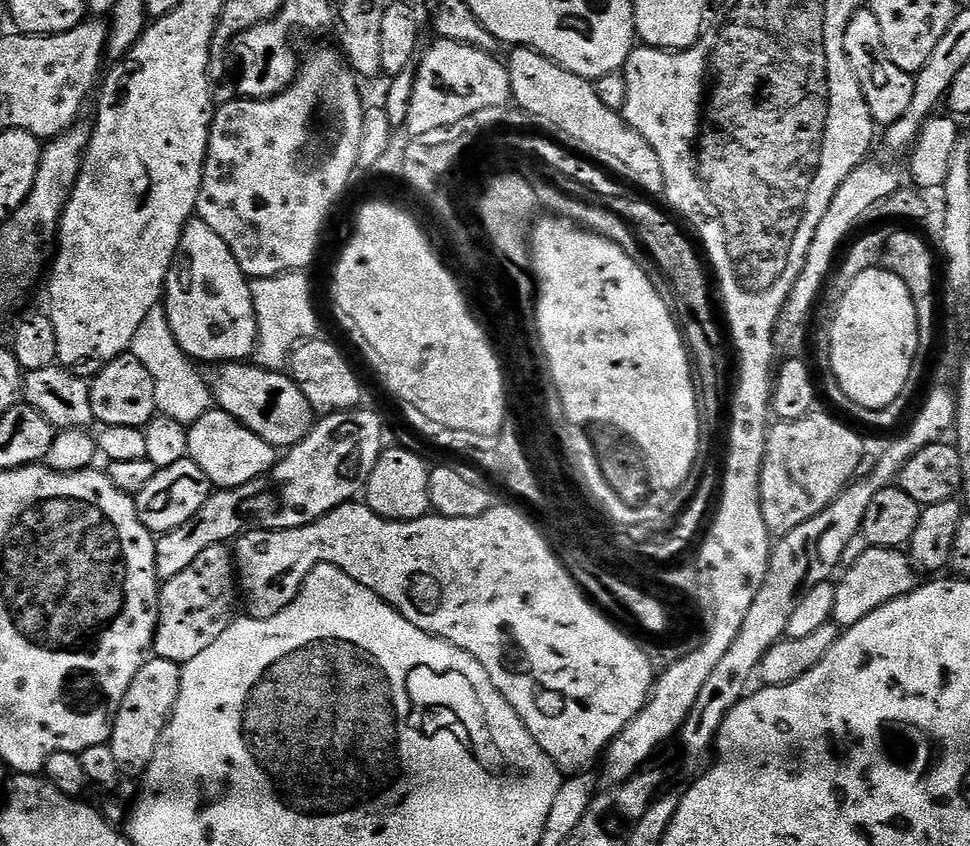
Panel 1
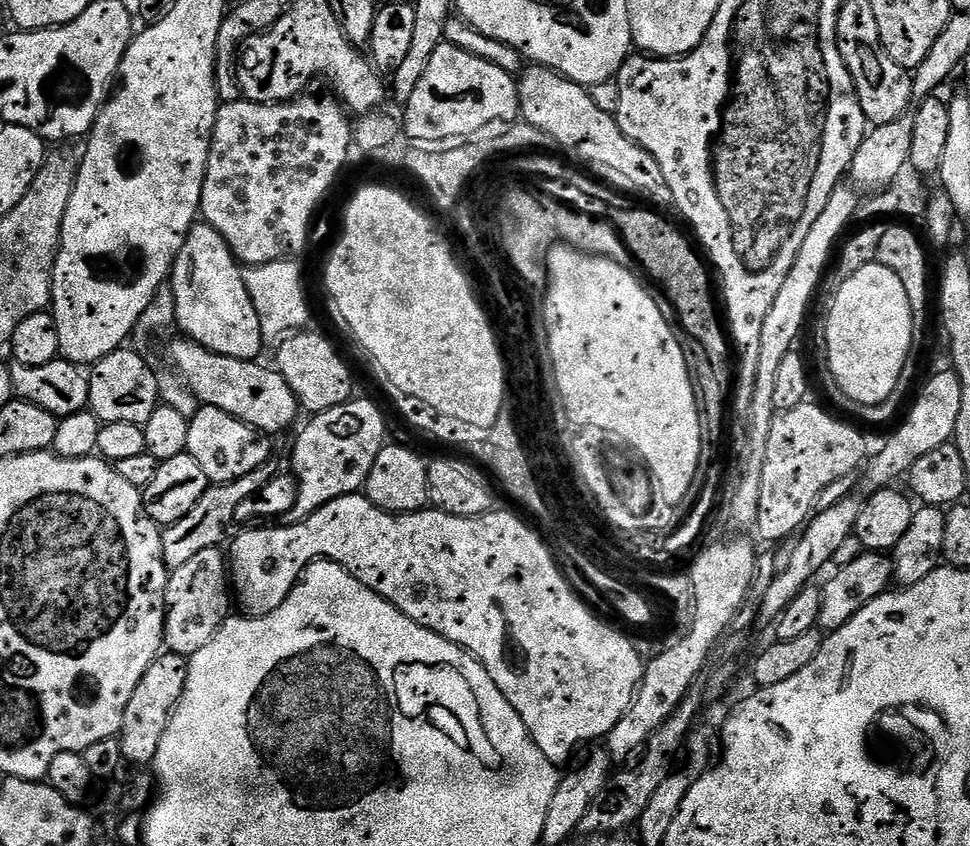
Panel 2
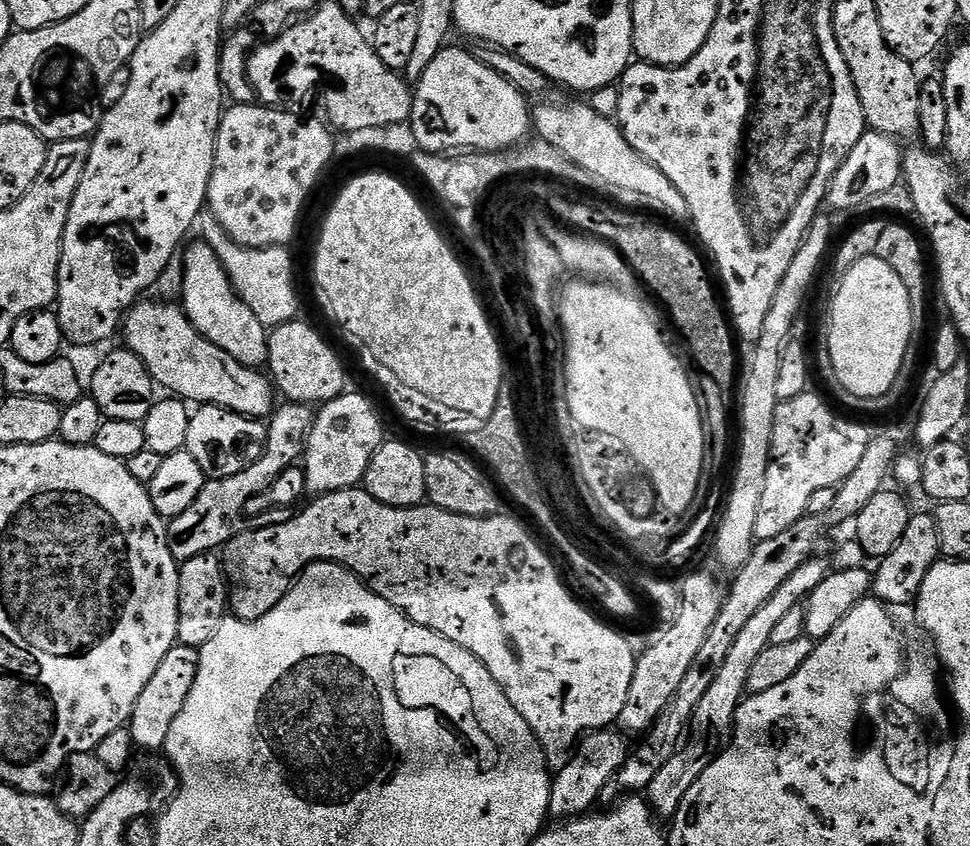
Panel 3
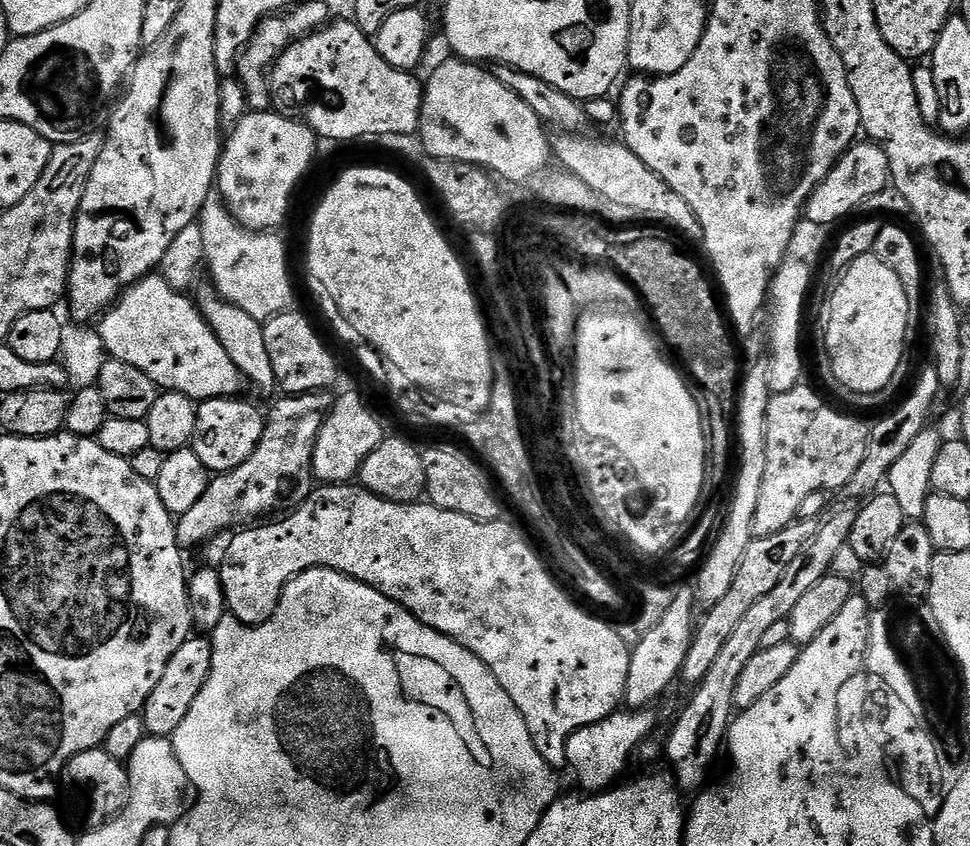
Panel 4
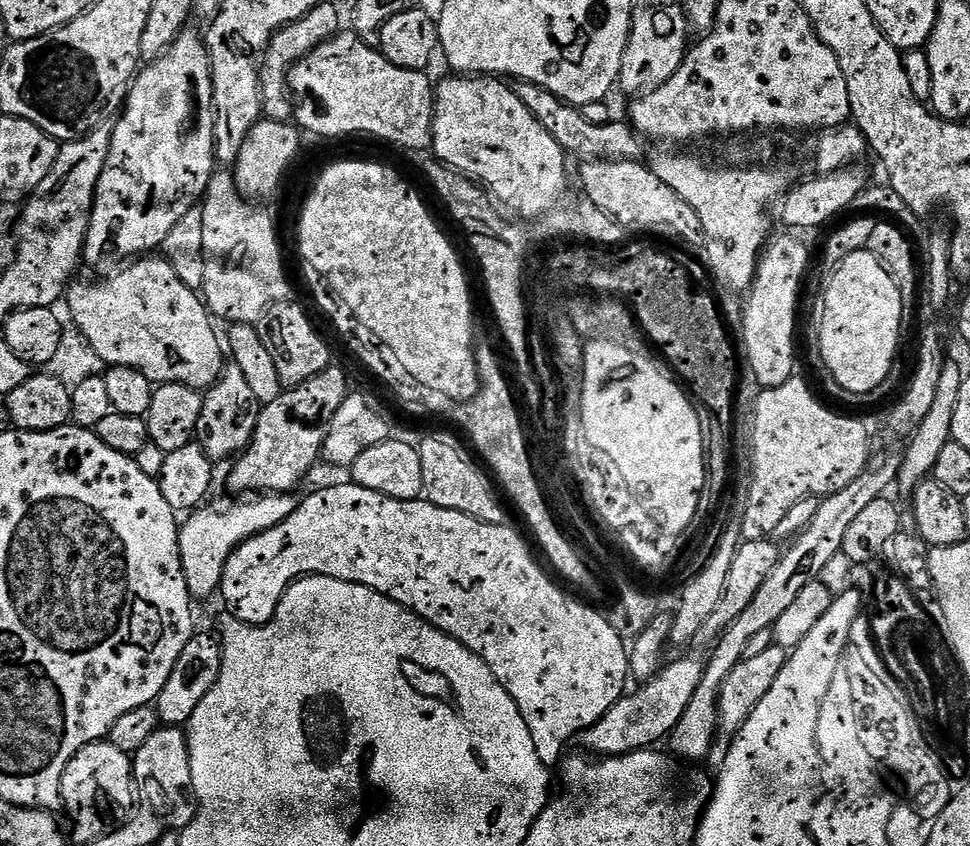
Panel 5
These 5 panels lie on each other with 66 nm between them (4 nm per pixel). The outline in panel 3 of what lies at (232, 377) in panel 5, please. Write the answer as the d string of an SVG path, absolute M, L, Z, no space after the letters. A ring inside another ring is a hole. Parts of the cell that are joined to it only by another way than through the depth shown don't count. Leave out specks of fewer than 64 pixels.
M206 404L192 412L184 447L192 455L194 462L202 466L205 477L221 480L234 478L234 474L242 474L242 470L254 466L254 462L262 458L267 437L268 425L263 419L243 416L220 408L217 404Z

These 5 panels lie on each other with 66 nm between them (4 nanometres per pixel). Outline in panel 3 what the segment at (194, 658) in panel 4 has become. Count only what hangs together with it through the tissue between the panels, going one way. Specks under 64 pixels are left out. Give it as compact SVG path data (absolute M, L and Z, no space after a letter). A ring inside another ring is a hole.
M182 643L175 644L162 658L158 670L150 677L150 683L142 690L138 702L134 702L134 714L126 725L132 732L132 743L137 749L148 754L161 751L170 734L170 726L174 726L174 718L182 714L182 706L186 706L186 698L190 698L190 690L194 686L194 678L198 678L198 662L200 654L197 649Z

